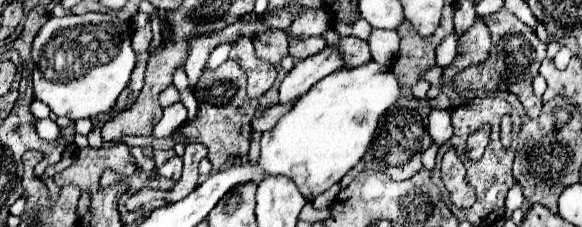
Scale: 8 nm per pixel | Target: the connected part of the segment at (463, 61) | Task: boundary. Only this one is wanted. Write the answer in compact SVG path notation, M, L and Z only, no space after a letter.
M478 16L476 22L458 38L458 54L442 75L444 82L442 92L453 101L468 100L472 92L468 90L464 94L458 94L458 90L454 90L450 84L450 78L470 64L484 62L488 58L488 52L490 52L490 32L488 32L488 26L484 24L484 18Z

